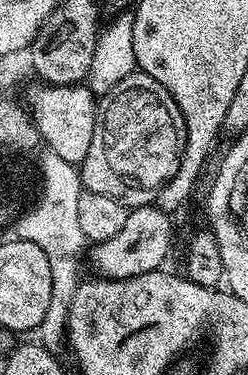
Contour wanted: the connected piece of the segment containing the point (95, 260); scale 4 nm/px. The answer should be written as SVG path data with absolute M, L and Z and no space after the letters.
M149 204L138 206L129 211L126 224L111 240L95 243L89 251L88 257L93 270L99 277L129 278L159 269L167 258L172 244L172 224L167 211Z

